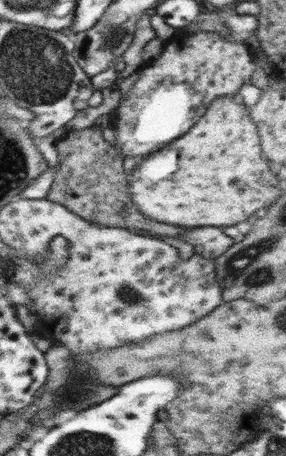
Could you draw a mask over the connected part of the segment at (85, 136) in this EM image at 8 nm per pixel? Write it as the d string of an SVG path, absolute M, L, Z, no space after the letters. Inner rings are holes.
M84 128L65 130L58 135L55 147L59 153L60 168L54 174L55 183L49 200L60 202L86 221L106 227L126 227L142 229L156 235L184 235L186 229L164 225L158 221L148 221L130 201L128 195L128 174L122 166L123 155L120 150L104 139L101 130Z

